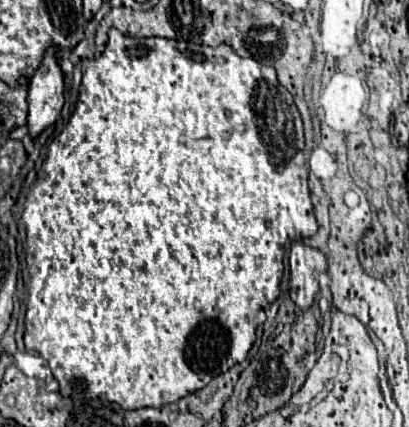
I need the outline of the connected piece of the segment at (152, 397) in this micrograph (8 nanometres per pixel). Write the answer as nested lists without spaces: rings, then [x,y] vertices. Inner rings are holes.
[[[109,30],[109,42],[103,50],[103,54],[95,60],[83,60],[83,82],[79,86],[79,100],[75,106],[75,112],[69,118],[69,124],[63,128],[63,132],[51,142],[45,164],[41,166],[37,180],[31,186],[31,192],[25,200],[25,210],[23,210],[23,224],[26,228],[27,248],[26,261],[29,266],[29,300],[27,300],[27,318],[25,318],[25,348],[39,352],[47,362],[49,368],[59,382],[59,392],[61,396],[71,396],[71,398],[107,398],[109,402],[117,402],[125,410],[137,410],[137,408],[147,408],[147,406],[163,406],[177,402],[179,398],[197,392],[209,384],[209,380],[231,366],[243,362],[247,358],[249,348],[253,346],[255,340],[255,316],[263,306],[269,306],[277,296],[279,296],[279,284],[283,278],[283,256],[289,246],[301,238],[311,238],[317,232],[317,222],[311,206],[311,196],[307,188],[307,162],[303,156],[303,122],[297,112],[297,106],[293,102],[293,96],[283,88],[275,76],[273,66],[263,66],[253,58],[241,58],[237,56],[231,46],[219,44],[217,48],[211,46],[201,46],[201,44],[191,44],[191,42],[177,42],[169,38],[133,38],[125,36],[119,30]]]

